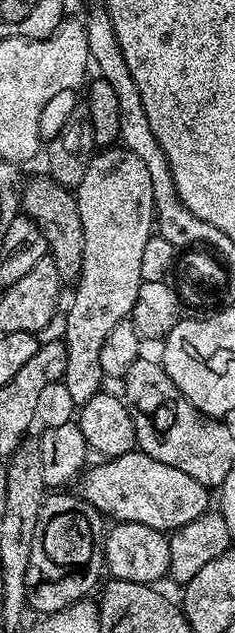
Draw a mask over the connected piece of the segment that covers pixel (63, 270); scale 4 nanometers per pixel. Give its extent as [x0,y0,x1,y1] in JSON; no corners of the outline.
[20,174,84,284]

